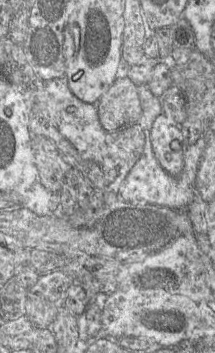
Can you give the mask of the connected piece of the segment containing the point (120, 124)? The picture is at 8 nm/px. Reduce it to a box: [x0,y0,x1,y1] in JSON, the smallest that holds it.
[97,76,142,133]

